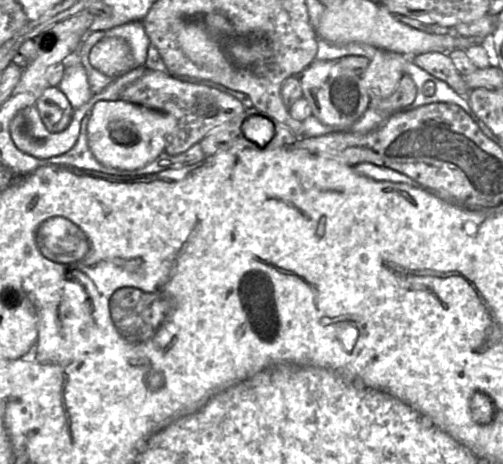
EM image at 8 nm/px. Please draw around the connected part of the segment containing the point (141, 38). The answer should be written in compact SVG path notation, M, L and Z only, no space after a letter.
M131 21L104 31L104 37L118 37L129 46L135 68L145 67L150 40L142 21Z

